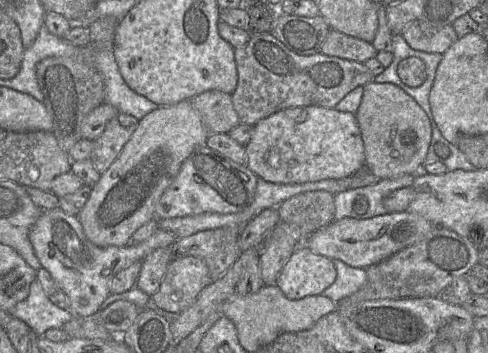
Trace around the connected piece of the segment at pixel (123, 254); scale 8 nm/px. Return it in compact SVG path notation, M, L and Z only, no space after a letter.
M60 207L42 211L30 229L29 238L42 268L51 274L58 287L68 296L70 301L69 311L74 317L92 316L100 309L100 305L110 294L112 278L120 270L134 262L141 262L147 255L158 248L172 247L178 240L172 232L157 228L148 239L136 245L98 247L87 239L77 216L66 214Z

